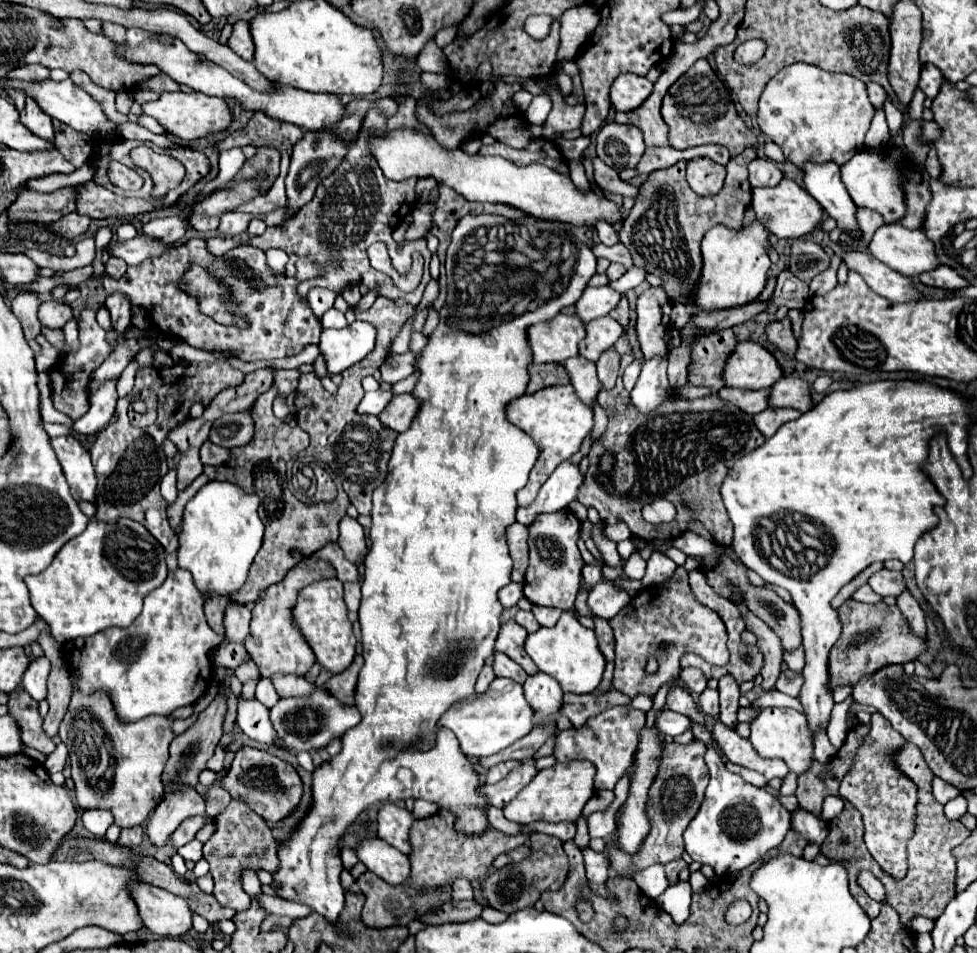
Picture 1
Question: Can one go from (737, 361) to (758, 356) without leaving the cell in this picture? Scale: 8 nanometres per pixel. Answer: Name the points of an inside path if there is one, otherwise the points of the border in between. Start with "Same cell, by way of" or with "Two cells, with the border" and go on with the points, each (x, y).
Same cell, by way of (745, 363)

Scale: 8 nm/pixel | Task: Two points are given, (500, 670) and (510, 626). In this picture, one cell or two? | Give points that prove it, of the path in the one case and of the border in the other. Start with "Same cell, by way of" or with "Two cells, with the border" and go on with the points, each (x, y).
Two cells, with the border (494, 651), (504, 653), (511, 657), (511, 659), (514, 659), (523, 667), (528, 675)

